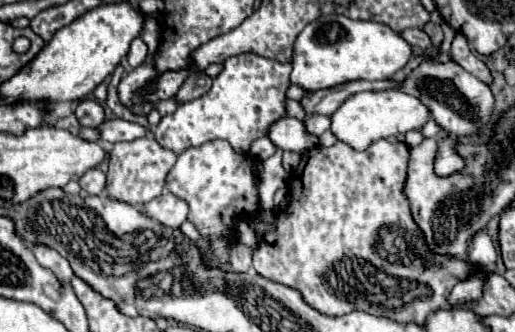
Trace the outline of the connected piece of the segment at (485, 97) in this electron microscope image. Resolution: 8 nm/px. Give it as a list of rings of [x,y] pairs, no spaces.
[[[446,22],[441,24],[444,33],[444,44],[442,54],[438,54],[436,62],[422,62],[414,72],[406,76],[402,82],[404,92],[418,96],[432,112],[432,118],[454,138],[466,136],[470,132],[478,132],[482,126],[490,122],[490,114],[494,108],[494,96],[490,88],[480,82],[476,76],[466,72],[462,66],[452,62],[450,58],[450,42],[454,38],[454,30]]]

